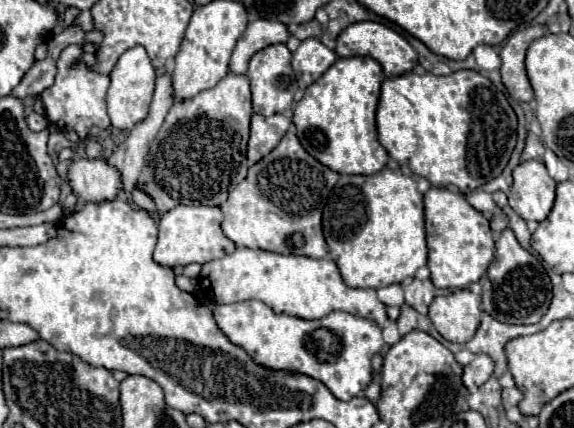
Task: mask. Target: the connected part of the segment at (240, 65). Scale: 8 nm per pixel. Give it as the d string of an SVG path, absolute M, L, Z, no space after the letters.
M271 20L249 22L245 32L241 34L241 38L235 44L235 50L233 50L233 56L229 62L229 70L233 74L245 74L249 58L257 50L263 50L265 46L271 46L271 44L287 42L289 36L291 34L287 32L285 24L281 24L281 22L271 22Z

